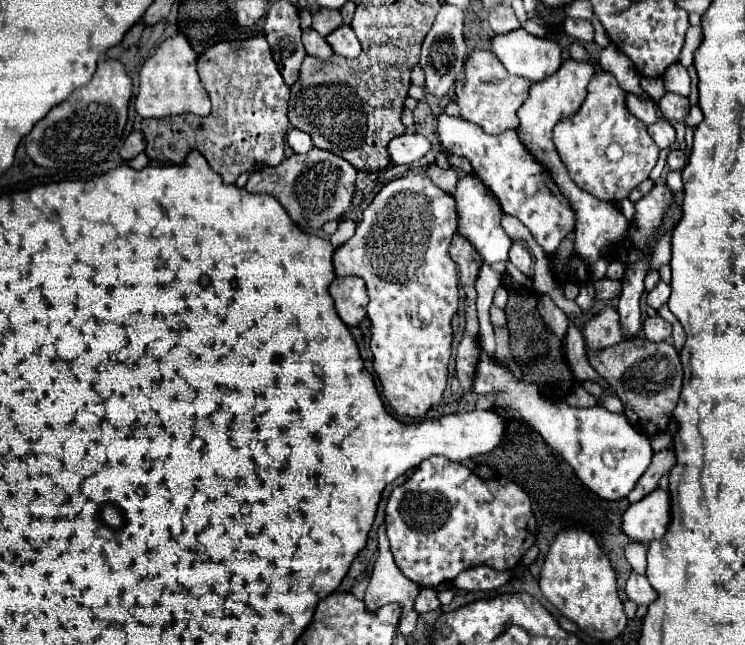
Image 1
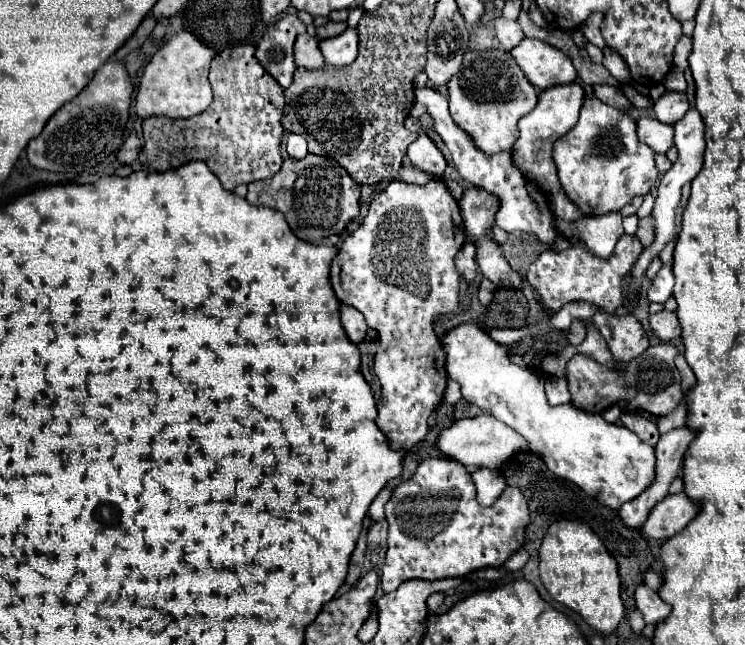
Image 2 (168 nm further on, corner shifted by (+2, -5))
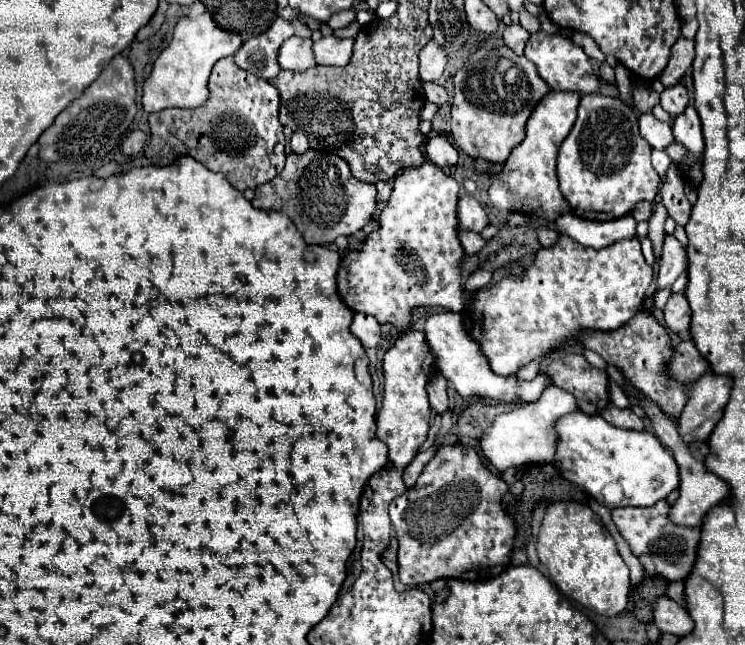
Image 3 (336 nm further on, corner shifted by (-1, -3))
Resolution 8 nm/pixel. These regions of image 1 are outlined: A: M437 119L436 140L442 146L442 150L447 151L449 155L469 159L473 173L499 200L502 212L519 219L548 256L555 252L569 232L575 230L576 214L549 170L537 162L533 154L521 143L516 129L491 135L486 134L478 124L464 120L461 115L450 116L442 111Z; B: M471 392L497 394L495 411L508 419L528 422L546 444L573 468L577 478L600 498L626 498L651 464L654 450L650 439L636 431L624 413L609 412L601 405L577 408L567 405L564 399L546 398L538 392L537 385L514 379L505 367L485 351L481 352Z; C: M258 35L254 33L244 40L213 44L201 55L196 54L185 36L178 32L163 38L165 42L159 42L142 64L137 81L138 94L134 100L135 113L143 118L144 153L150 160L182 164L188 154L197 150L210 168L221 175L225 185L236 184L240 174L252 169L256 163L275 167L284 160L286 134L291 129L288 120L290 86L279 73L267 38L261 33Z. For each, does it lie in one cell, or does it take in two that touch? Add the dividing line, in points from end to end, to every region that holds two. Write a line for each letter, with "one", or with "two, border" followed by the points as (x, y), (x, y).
A: one
B: one
C: two, border (198, 55), (195, 69), (211, 103), (210, 113), (201, 116), (186, 112), (143, 119)

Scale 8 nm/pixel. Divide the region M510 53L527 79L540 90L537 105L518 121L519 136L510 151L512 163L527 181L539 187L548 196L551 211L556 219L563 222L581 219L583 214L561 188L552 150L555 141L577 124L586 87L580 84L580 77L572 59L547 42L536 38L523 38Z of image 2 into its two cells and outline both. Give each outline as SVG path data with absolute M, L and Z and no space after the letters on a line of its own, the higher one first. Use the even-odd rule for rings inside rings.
M523 38L510 53L527 79L538 90L580 82L572 59L547 42L536 38Z
M576 82L569 85L554 86L547 90L540 90L537 105L518 121L519 136L515 145L513 145L512 151L510 151L515 168L525 176L527 181L539 187L548 196L553 216L556 219L563 220L563 222L581 219L583 214L567 198L563 188L561 188L552 150L555 141L567 134L577 124L580 109L586 95L585 89L586 87L580 84L580 82Z

